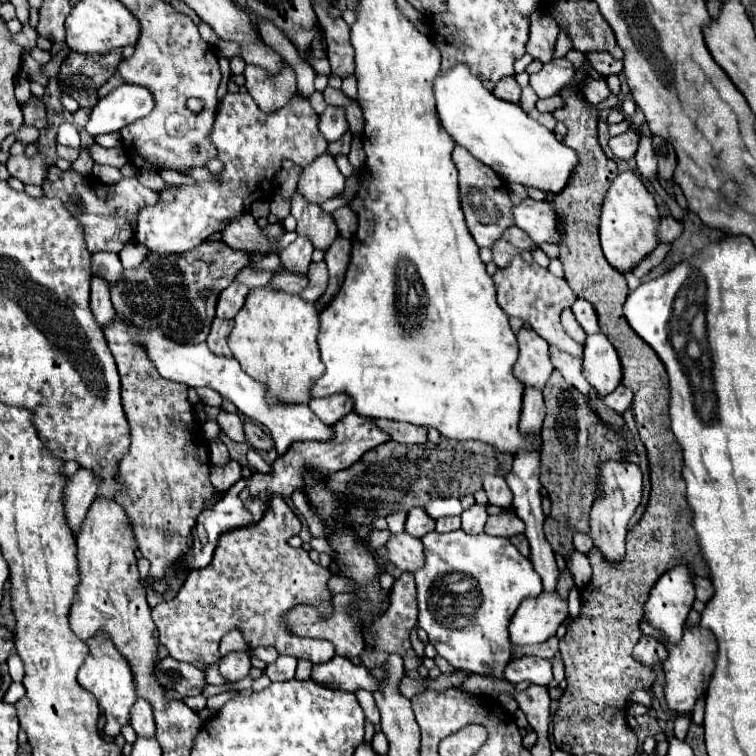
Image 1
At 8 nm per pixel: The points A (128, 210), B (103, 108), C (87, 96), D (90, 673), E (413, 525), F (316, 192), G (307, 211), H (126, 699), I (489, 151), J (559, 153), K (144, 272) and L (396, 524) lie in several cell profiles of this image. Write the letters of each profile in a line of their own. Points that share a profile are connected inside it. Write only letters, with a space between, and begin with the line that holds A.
A
B
C
D H
E
F
G
I J
K
L

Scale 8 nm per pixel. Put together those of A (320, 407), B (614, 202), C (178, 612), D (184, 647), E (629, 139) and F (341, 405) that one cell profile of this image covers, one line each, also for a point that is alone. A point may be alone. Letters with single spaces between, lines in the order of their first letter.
A F
B
C D
E

